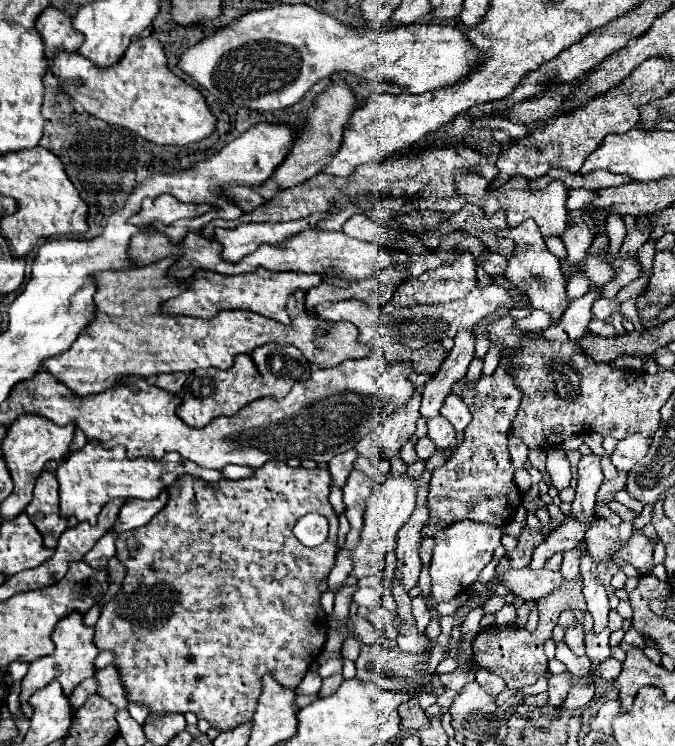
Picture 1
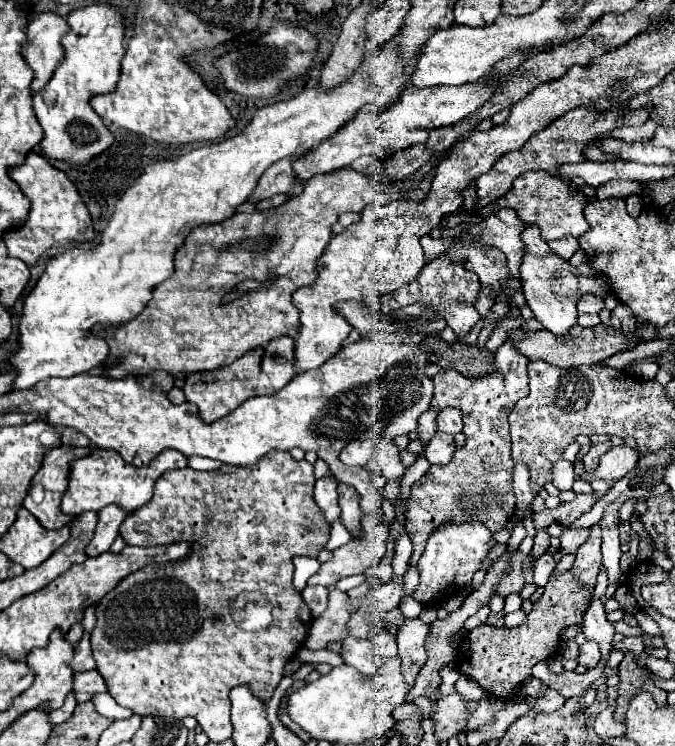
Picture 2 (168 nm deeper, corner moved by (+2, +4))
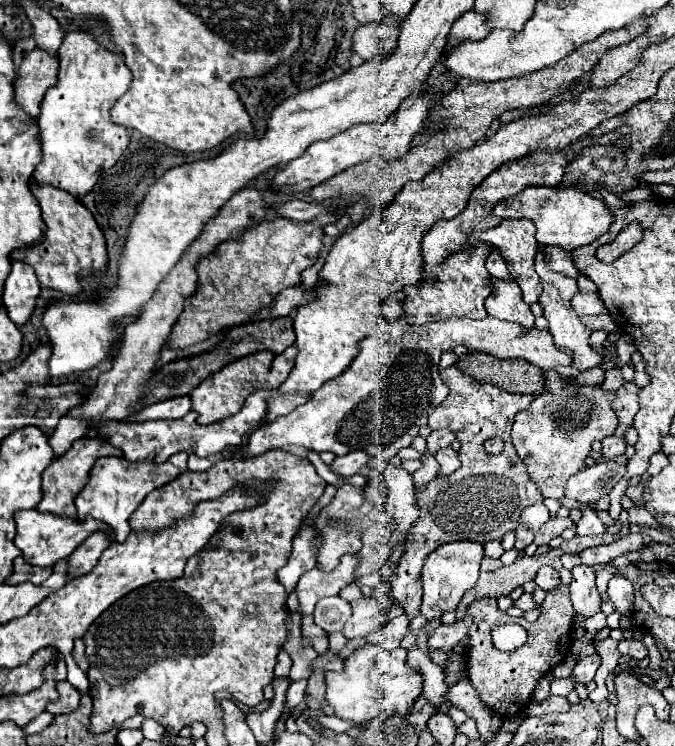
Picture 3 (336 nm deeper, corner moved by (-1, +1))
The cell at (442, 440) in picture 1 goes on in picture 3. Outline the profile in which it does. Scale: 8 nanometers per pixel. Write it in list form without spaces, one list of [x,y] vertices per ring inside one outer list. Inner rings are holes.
[[[446,447],[442,451],[436,453],[436,461],[440,463],[440,475],[450,475],[454,473],[458,467],[460,467],[460,461],[458,461],[458,453],[452,449],[452,447]]]

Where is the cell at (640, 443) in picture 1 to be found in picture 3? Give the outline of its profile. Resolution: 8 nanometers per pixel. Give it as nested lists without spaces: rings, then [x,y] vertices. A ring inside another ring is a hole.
[[[598,461],[572,475],[566,481],[566,497],[578,503],[596,503],[600,497],[608,495],[612,487],[624,477],[626,465],[616,461]]]

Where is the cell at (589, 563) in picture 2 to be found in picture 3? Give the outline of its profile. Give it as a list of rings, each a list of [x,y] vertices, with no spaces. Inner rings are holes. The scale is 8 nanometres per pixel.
[[[578,565],[572,569],[572,581],[570,581],[570,597],[576,615],[588,619],[600,609],[600,593],[596,589],[596,571],[586,565]]]

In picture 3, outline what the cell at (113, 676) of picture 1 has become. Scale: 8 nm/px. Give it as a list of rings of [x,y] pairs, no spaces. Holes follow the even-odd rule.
[[[60,681],[56,689],[58,689],[60,697],[58,697],[56,703],[48,705],[48,711],[54,713],[54,715],[76,711],[76,707],[80,705],[80,693],[78,693],[78,689],[74,685],[70,685],[68,681]]]

